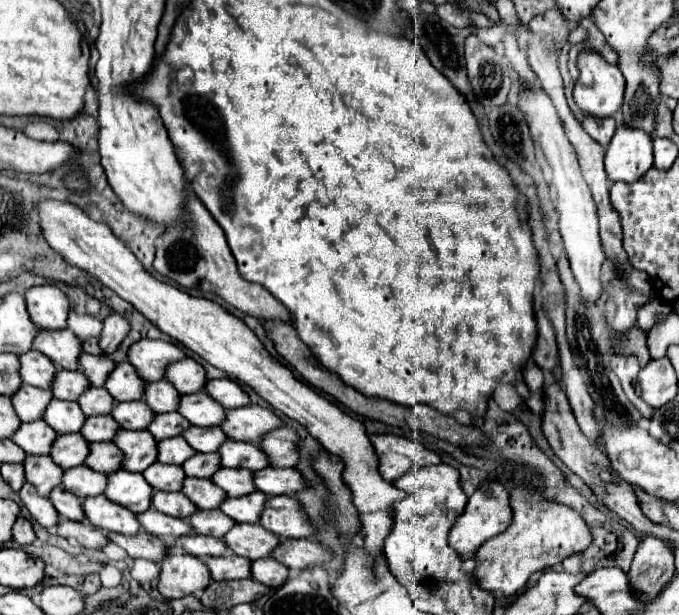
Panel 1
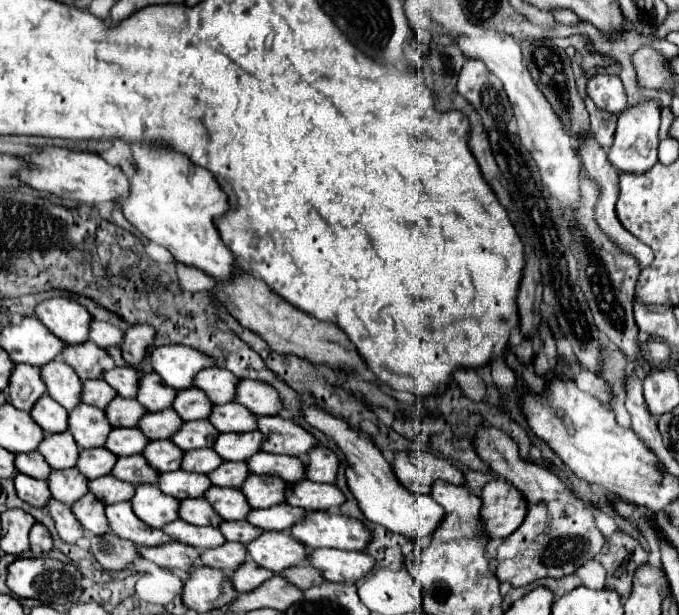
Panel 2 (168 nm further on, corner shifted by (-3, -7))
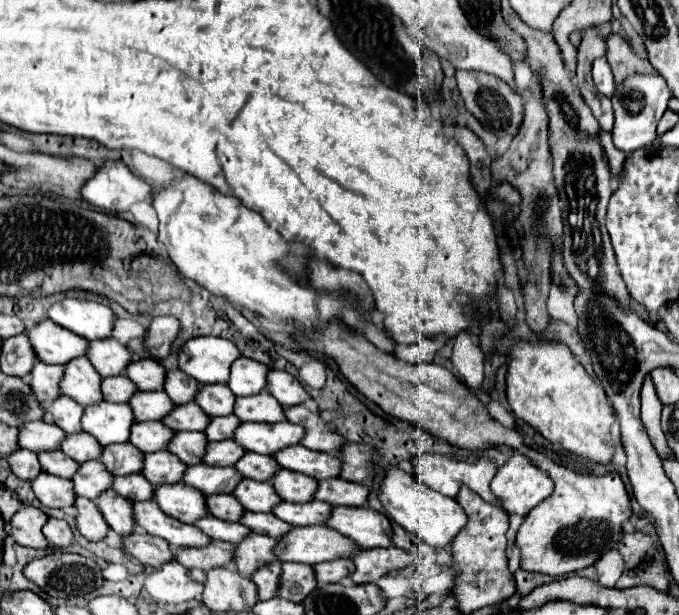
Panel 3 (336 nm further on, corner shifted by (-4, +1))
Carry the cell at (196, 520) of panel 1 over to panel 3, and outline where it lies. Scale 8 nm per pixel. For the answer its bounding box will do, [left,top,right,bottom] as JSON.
[239,512,291,538]

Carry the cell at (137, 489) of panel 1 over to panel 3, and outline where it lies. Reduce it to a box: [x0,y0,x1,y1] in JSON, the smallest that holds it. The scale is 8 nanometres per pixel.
[153,482,207,524]

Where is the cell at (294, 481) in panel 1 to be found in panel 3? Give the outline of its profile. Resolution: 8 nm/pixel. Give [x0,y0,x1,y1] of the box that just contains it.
[315,478,367,506]

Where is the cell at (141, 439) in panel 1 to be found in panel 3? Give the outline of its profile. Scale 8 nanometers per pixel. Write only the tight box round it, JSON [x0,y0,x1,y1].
[167,432,207,464]

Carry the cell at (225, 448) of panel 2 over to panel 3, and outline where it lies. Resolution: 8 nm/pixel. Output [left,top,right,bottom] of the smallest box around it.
[233,422,305,456]

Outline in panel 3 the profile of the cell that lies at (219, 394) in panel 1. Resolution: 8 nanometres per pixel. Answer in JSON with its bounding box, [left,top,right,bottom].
[267,370,309,406]

